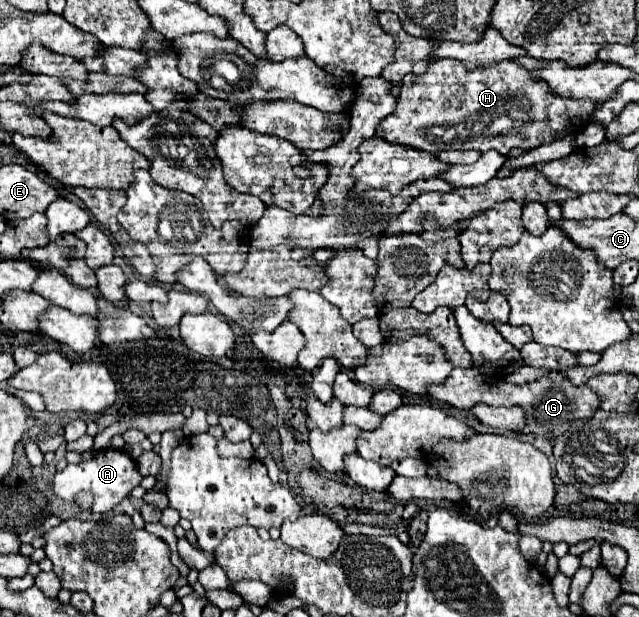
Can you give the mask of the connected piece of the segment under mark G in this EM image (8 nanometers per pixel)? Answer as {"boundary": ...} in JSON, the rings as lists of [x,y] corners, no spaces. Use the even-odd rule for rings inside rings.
{"boundary":[[[454,368],[448,380],[440,386],[428,386],[428,392],[432,398],[446,402],[460,410],[470,410],[472,406],[484,402],[488,406],[522,406],[524,418],[526,418],[526,432],[534,436],[542,436],[548,440],[558,438],[568,430],[570,422],[592,418],[592,414],[600,408],[600,398],[594,390],[590,390],[586,384],[574,386],[560,370],[552,370],[546,376],[530,382],[530,384],[510,384],[500,378],[488,378],[476,368]]]}

